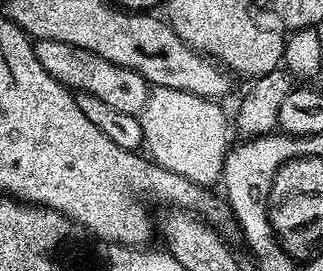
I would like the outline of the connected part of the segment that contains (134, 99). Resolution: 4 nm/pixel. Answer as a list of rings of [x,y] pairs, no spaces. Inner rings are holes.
[[[49,39],[35,40],[36,56],[42,63],[42,69],[50,73],[61,85],[76,93],[93,95],[118,113],[139,116],[140,110],[146,105],[150,84],[134,69],[126,69],[122,65],[114,65],[94,53],[90,53],[81,47],[66,45],[62,41],[50,41]]]

